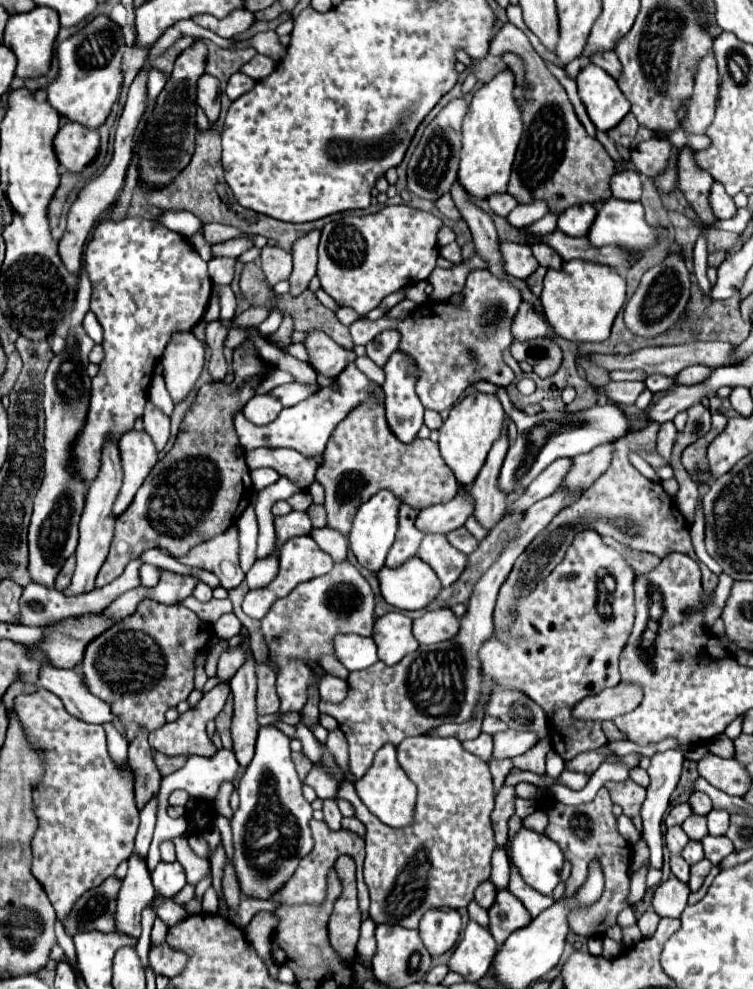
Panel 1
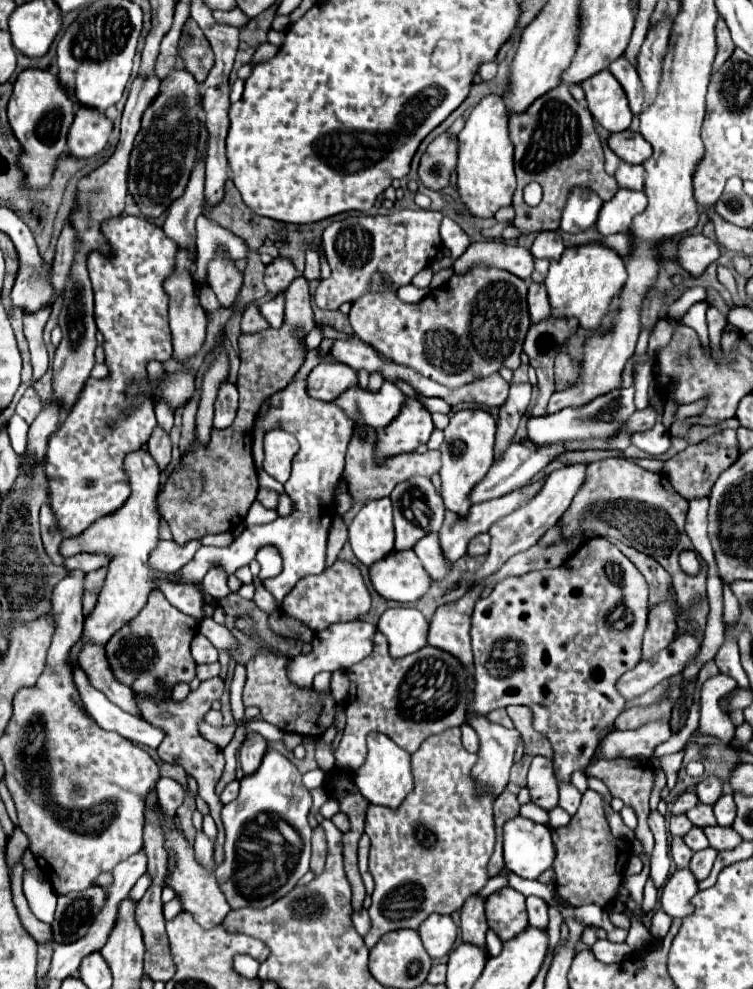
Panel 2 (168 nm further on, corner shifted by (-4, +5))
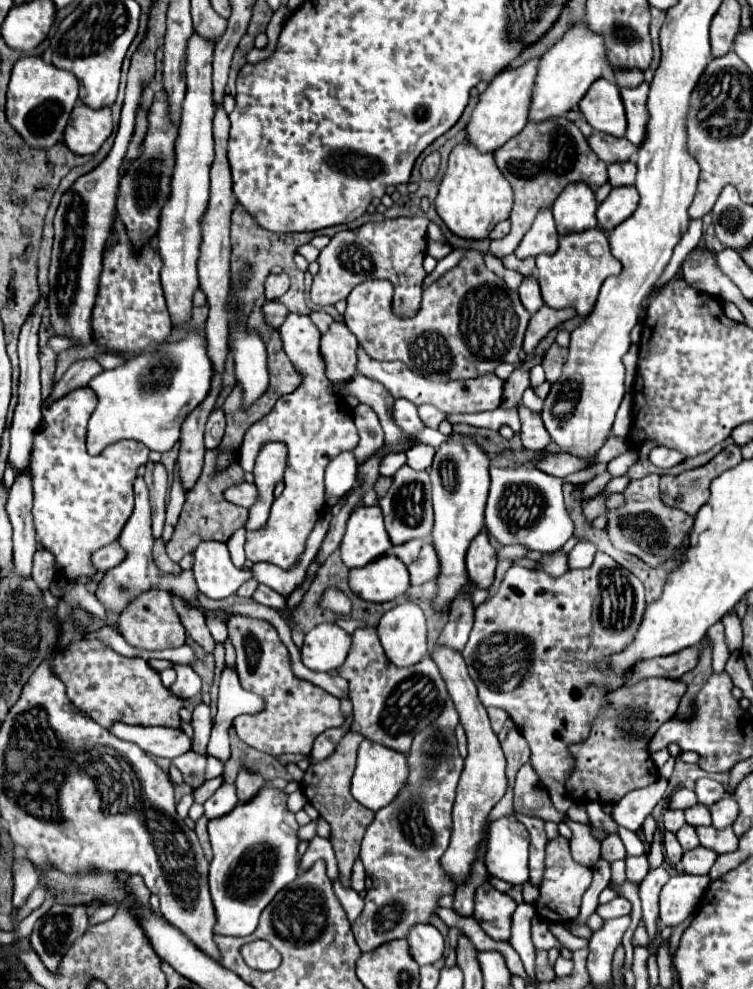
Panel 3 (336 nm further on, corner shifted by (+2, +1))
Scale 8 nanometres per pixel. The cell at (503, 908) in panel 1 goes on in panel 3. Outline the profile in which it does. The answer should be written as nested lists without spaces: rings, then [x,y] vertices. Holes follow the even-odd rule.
[[[485,882],[477,894],[475,894],[475,912],[473,912],[473,918],[481,924],[481,928],[493,938],[493,940],[509,940],[511,936],[511,916],[517,908],[517,902],[509,896],[509,894],[503,894],[499,890],[495,890],[489,882]]]

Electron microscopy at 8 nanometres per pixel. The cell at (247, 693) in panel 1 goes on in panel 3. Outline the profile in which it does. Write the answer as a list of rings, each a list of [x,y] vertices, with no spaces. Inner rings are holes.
[[[241,768],[241,770],[239,770],[239,776],[237,776],[237,782],[235,782],[239,800],[251,798],[251,794],[259,792],[259,788],[261,788],[263,784],[265,784],[265,780],[263,780],[263,776],[261,776],[259,772],[253,772],[253,770],[249,770],[249,768]]]

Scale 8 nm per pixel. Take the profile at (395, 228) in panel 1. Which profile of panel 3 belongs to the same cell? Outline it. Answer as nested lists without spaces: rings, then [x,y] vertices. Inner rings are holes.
[[[419,216],[419,218],[391,218],[391,220],[383,220],[383,222],[367,222],[355,230],[337,232],[331,238],[331,242],[327,244],[327,248],[323,248],[317,258],[321,270],[313,278],[313,286],[311,286],[313,306],[315,308],[333,306],[339,300],[345,300],[359,282],[363,282],[367,278],[387,278],[397,288],[393,292],[395,312],[399,316],[415,314],[415,310],[419,310],[419,302],[421,302],[421,284],[423,284],[423,278],[427,276],[427,272],[423,270],[423,258],[427,252],[427,226],[429,226],[429,220]]]

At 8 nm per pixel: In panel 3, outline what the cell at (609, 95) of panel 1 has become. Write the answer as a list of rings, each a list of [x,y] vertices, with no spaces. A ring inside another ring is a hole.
[[[605,78],[595,80],[591,90],[587,90],[587,94],[581,98],[579,110],[595,130],[617,138],[625,136],[627,120],[617,84]]]

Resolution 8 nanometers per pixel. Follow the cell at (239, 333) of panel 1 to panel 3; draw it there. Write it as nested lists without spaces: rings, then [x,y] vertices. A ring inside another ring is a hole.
[[[267,300],[265,304],[263,304],[263,316],[265,316],[265,322],[271,326],[271,328],[279,328],[281,324],[283,324],[283,318],[287,316],[287,308],[283,306],[283,304],[279,304],[279,302],[271,302],[271,300]]]

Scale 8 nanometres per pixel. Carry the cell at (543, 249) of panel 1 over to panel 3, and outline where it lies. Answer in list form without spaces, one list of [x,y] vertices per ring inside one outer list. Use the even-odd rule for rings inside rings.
[[[541,210],[531,230],[523,236],[521,244],[517,246],[515,256],[517,258],[529,258],[529,256],[539,256],[539,254],[553,256],[557,252],[557,246],[559,246],[559,234],[555,230],[551,210]]]

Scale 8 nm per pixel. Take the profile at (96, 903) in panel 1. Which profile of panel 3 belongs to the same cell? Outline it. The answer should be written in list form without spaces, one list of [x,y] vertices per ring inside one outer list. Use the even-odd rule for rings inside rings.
[[[53,904],[33,928],[31,944],[43,964],[55,972],[61,956],[89,928],[87,904]]]

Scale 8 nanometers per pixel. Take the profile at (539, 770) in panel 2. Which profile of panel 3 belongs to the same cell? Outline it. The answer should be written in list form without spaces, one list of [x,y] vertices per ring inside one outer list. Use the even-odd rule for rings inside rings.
[[[531,762],[523,764],[521,770],[517,772],[515,812],[521,812],[525,816],[551,820],[555,824],[559,824],[565,818],[565,814],[555,810],[555,806],[553,806],[553,802],[549,798],[549,792],[539,782],[539,776],[535,774]]]

